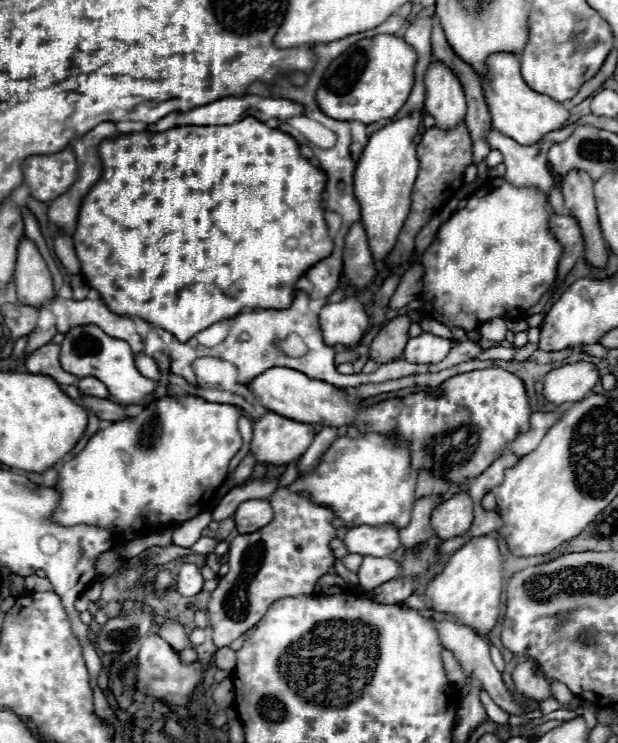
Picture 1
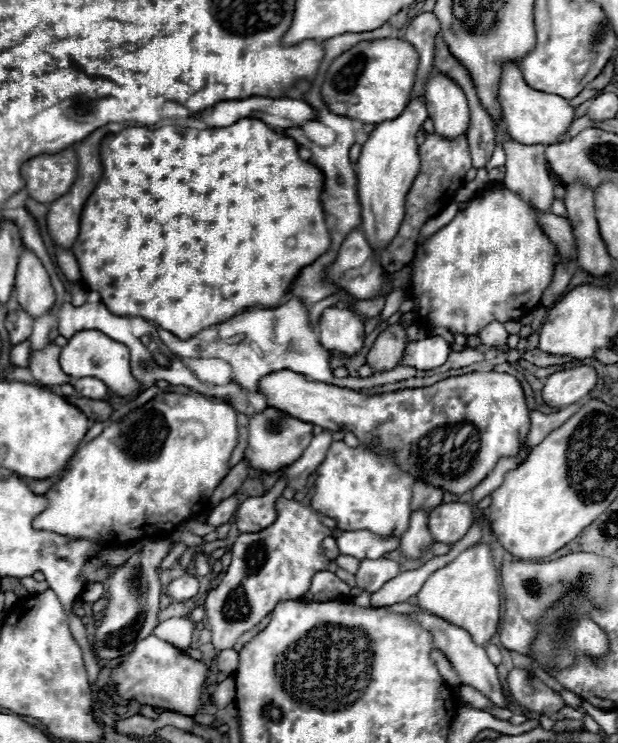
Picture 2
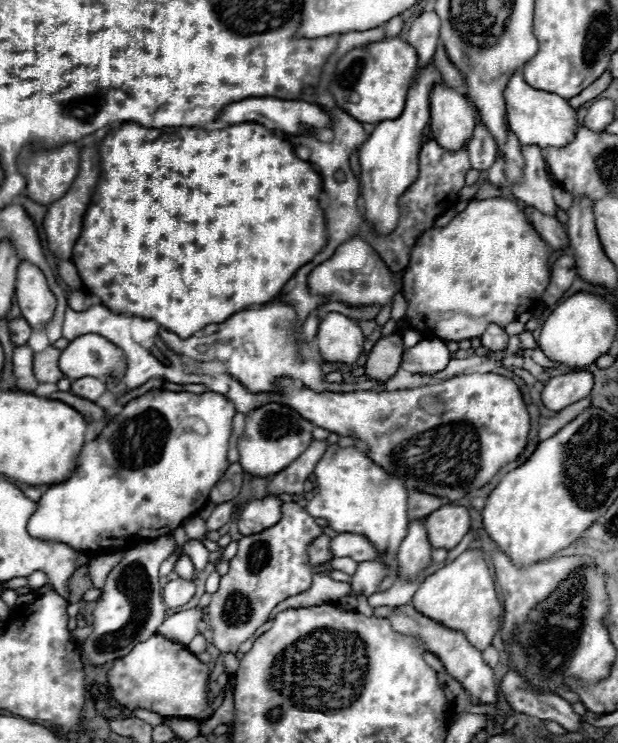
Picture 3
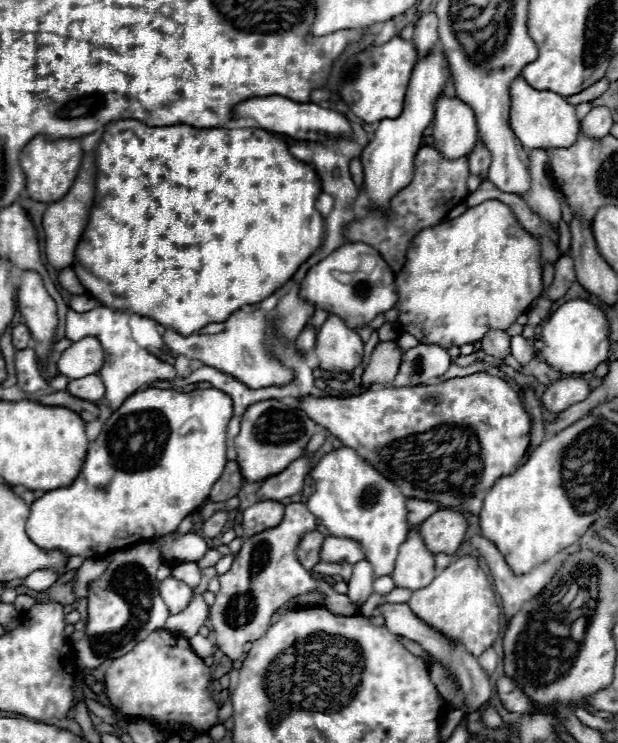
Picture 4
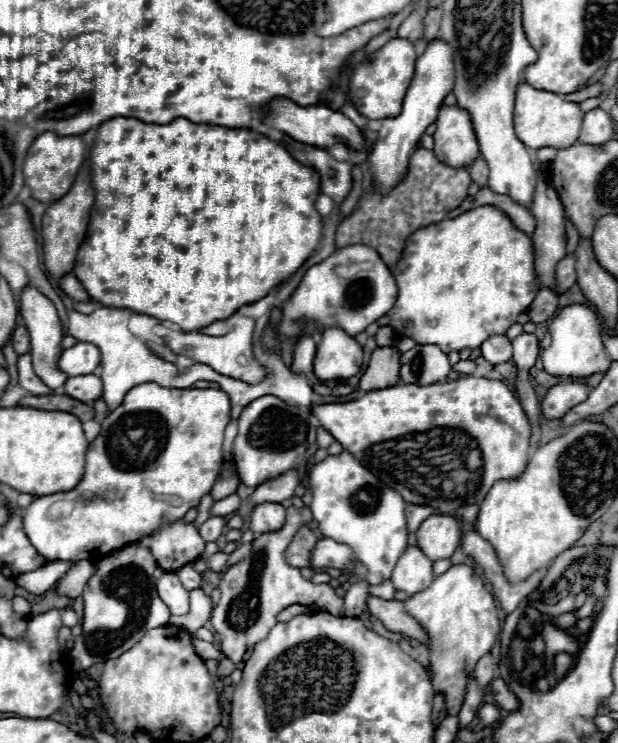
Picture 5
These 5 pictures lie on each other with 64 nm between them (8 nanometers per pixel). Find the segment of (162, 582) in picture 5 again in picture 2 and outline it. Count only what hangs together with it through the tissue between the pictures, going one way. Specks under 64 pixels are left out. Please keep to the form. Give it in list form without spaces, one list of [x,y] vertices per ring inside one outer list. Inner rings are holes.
[[[184,572],[178,580],[170,582],[168,586],[168,594],[174,596],[176,600],[190,600],[198,594],[198,578],[192,572]]]

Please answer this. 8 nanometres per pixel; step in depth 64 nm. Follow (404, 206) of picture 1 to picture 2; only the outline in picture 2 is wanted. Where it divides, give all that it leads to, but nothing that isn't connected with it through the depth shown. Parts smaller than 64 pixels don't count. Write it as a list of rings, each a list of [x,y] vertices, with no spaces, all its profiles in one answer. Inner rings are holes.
[[[424,98],[412,100],[398,118],[378,124],[376,130],[362,144],[362,154],[356,162],[358,200],[364,206],[362,230],[368,238],[368,244],[374,250],[382,250],[394,240],[402,224],[402,218],[406,214],[406,208],[404,208],[406,194],[420,170],[416,134],[422,128],[426,118],[428,114],[424,106]]]

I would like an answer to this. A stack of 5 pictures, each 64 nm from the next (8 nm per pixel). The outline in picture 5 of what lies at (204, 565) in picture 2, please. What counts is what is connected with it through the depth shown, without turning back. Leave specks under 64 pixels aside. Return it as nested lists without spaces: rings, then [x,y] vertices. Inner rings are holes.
[[[182,520],[132,544],[146,546],[154,554],[158,566],[166,572],[174,572],[184,564],[198,560],[206,548],[206,542],[200,538],[194,524],[184,524]]]

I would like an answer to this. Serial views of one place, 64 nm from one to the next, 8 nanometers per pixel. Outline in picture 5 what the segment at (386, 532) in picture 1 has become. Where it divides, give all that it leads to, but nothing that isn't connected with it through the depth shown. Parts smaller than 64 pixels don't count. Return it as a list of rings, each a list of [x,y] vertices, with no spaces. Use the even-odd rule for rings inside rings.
[[[322,538],[312,550],[312,568],[348,568],[352,562],[352,548],[330,538]]]

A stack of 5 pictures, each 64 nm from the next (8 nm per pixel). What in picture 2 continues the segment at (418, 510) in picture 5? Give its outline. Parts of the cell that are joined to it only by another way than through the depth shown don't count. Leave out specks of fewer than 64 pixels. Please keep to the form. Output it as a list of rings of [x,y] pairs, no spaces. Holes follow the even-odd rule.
[[[422,480],[416,482],[414,484],[414,496],[412,496],[412,510],[418,510],[418,508],[432,510],[432,508],[440,506],[442,504],[442,494],[444,494],[442,488],[430,486]]]

